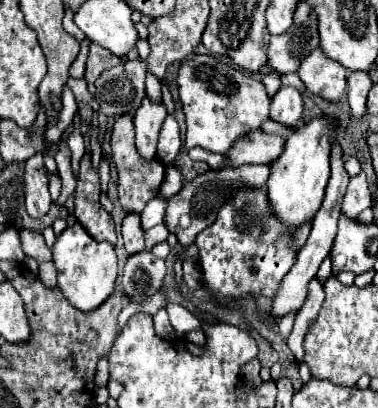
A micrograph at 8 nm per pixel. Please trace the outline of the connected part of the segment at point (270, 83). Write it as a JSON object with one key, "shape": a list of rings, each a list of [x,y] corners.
{"shape":[[[272,71],[262,77],[262,83],[264,83],[266,93],[268,93],[270,97],[272,97],[272,95],[280,89],[280,85],[282,85],[282,83],[280,83],[280,75],[278,75],[278,73],[272,73]]]}

